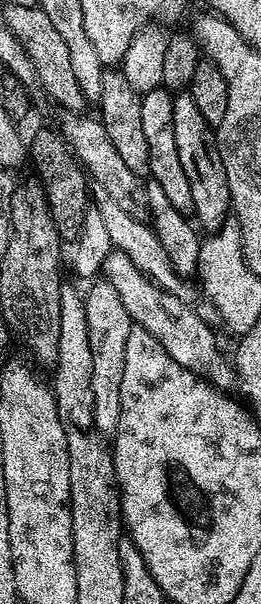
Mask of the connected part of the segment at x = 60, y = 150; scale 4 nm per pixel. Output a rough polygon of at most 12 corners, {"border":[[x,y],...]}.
{"border":[[55,130],[29,138],[28,161],[63,242],[92,201],[86,170]]}

